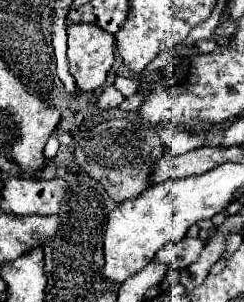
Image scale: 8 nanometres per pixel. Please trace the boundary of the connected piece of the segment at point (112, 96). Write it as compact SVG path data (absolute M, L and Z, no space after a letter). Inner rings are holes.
M108 86L108 88L104 88L104 92L100 94L96 106L102 108L102 110L104 110L104 108L116 108L122 100L124 100L124 96L122 96L114 86Z

